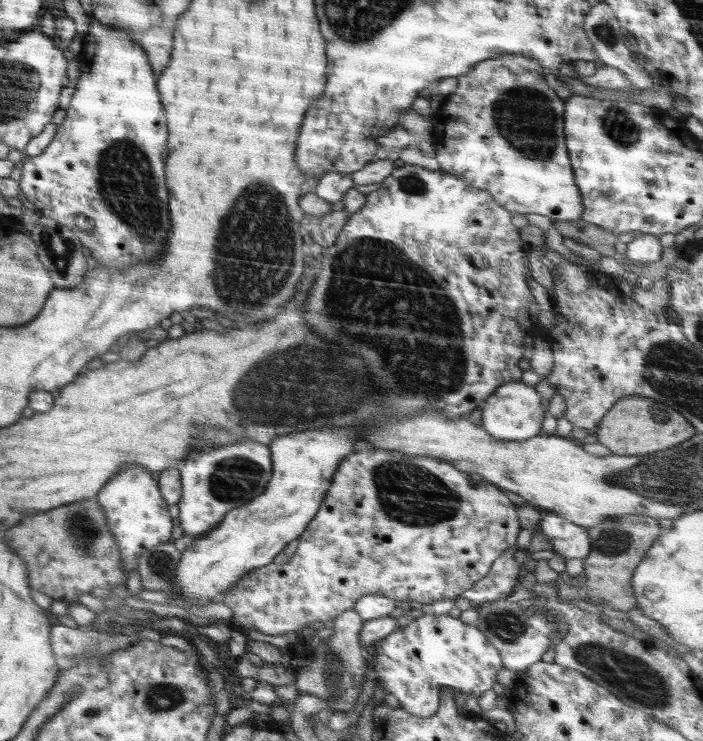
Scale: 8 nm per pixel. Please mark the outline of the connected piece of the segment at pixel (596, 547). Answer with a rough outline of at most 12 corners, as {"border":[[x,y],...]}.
{"border":[[643,515],[587,528],[582,584],[558,599],[636,607],[634,569],[662,534]]}

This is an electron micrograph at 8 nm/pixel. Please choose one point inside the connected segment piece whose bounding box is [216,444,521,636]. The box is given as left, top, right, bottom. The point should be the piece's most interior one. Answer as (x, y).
(416, 528)

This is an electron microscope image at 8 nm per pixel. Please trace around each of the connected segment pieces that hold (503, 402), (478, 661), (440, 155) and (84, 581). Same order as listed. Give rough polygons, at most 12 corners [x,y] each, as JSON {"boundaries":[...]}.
{"boundaries":[[[508,382],[480,406],[492,438],[542,434],[545,401],[535,387]],[[424,614],[370,643],[382,692],[428,718],[480,698],[501,656],[475,624]],[[474,64],[432,118],[442,171],[581,218],[546,69]],[[95,500],[28,516],[2,538],[31,589],[72,605],[128,581]]]}

